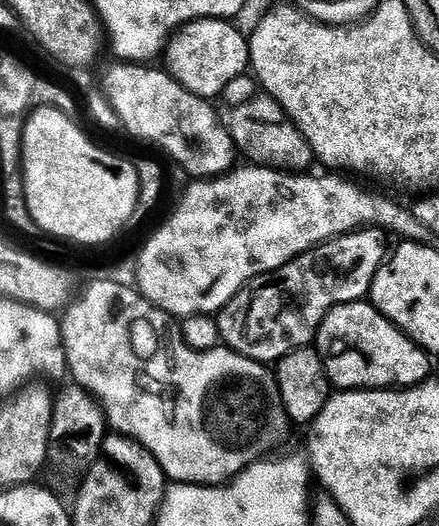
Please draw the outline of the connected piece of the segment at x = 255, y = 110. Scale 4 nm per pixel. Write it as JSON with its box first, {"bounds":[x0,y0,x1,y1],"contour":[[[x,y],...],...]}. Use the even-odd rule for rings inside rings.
{"bounds":[226,93,314,173],"contour":[[[258,93],[246,105],[231,108],[226,115],[226,126],[232,143],[249,164],[270,167],[273,171],[304,173],[314,163],[314,156],[306,137],[294,125],[294,121],[269,95]]]}

